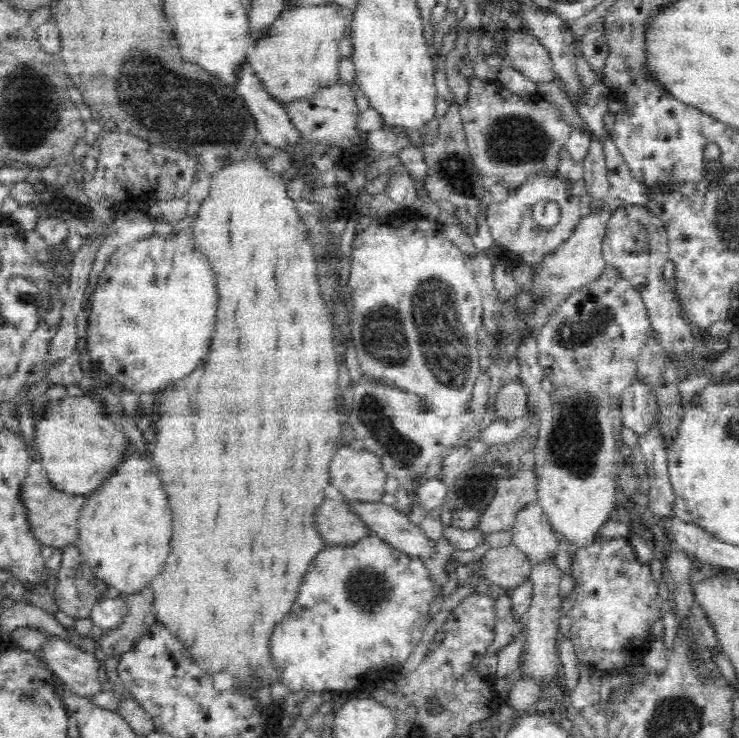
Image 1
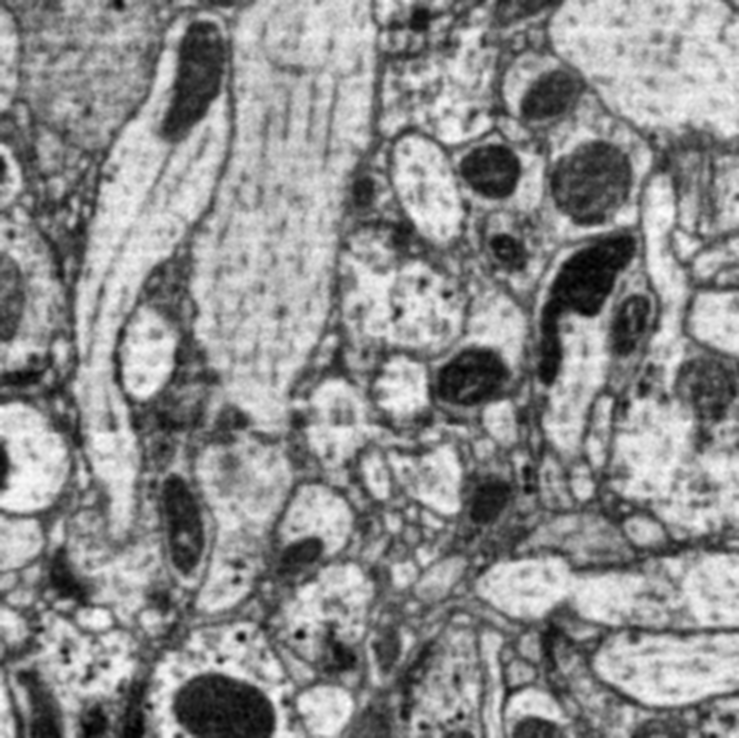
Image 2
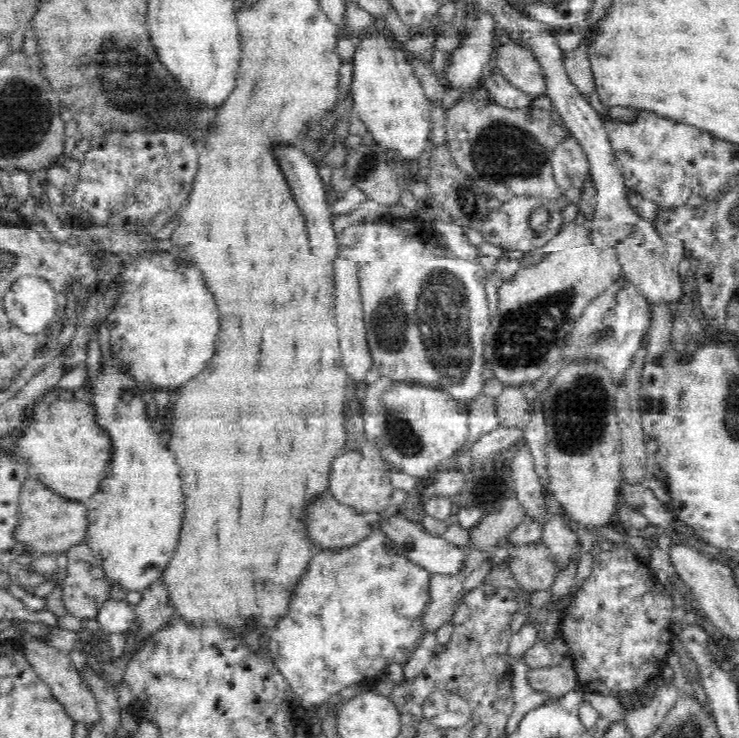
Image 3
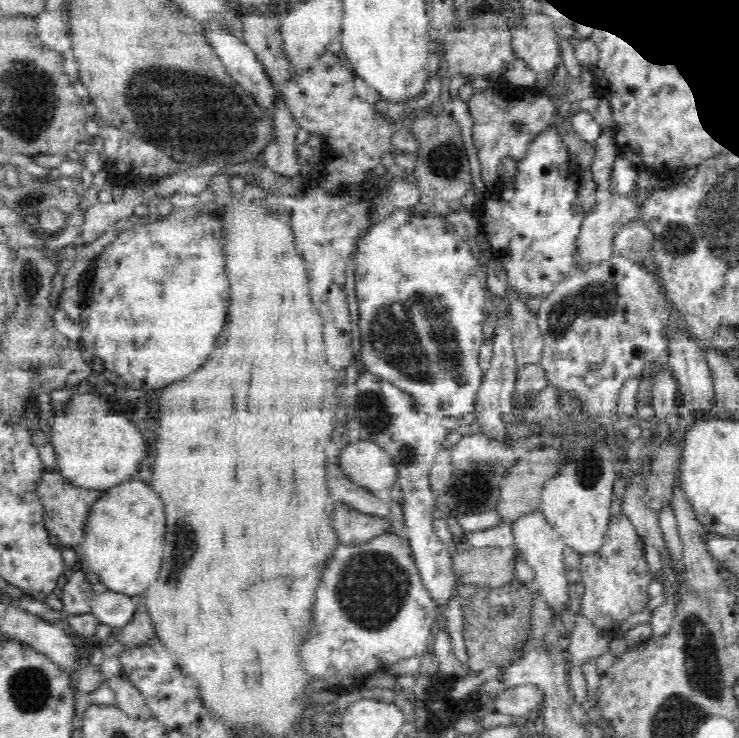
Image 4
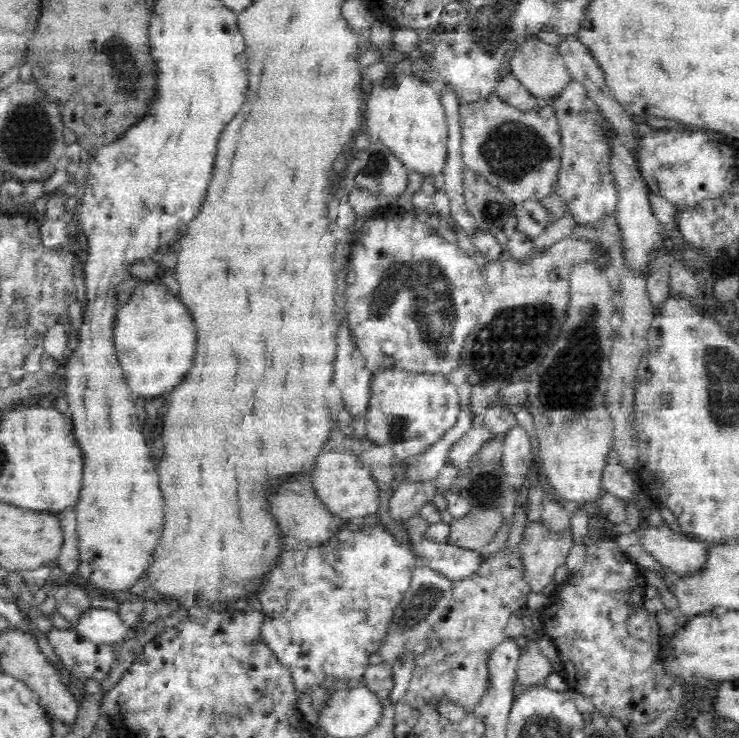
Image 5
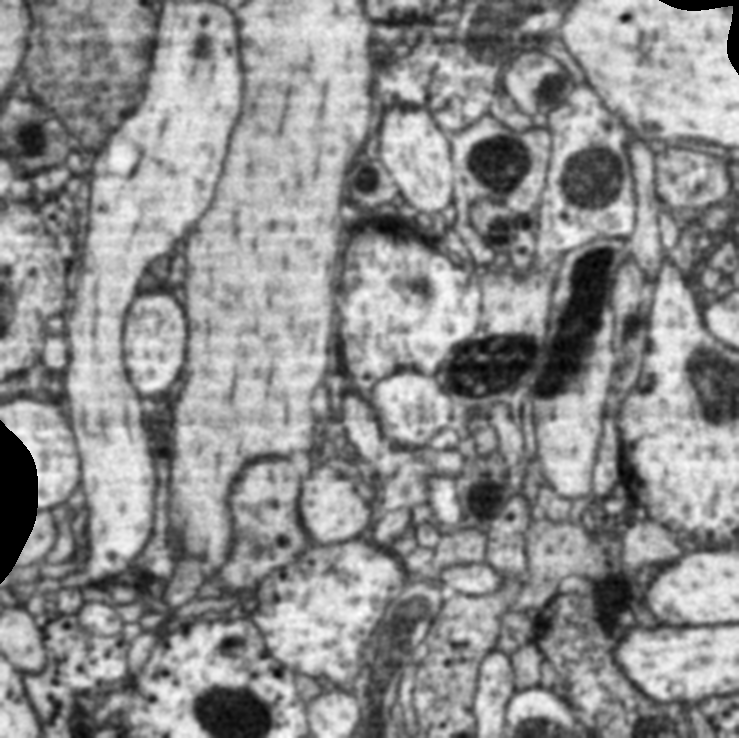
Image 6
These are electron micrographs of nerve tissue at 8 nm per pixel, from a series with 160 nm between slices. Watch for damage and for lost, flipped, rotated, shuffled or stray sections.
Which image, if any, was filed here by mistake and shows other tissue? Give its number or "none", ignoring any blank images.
none

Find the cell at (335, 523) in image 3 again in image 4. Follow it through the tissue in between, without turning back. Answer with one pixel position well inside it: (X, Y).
(354, 527)

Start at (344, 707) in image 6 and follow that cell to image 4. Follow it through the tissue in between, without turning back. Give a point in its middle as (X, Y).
(369, 725)

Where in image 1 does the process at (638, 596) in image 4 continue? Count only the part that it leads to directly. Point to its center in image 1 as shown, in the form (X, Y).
(607, 616)

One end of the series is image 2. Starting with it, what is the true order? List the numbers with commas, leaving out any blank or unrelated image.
2, 6, 5, 3, 1, 4

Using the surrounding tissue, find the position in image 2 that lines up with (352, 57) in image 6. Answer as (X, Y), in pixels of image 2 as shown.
(352, 57)

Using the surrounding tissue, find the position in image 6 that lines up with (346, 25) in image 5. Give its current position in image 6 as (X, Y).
(349, 17)

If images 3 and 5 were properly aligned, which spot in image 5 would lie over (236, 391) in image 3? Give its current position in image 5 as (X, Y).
(223, 399)

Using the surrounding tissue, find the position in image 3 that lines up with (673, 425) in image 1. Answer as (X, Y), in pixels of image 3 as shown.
(683, 425)

